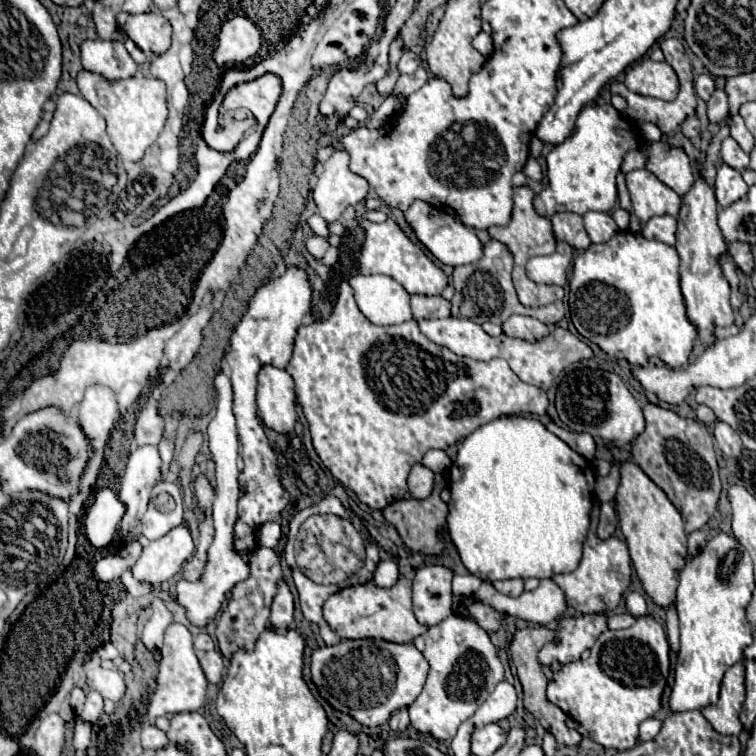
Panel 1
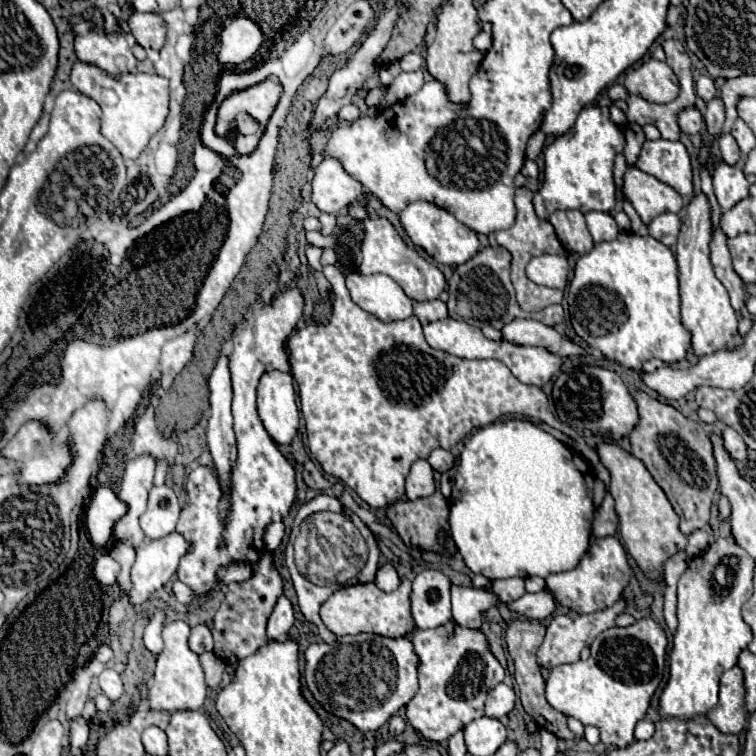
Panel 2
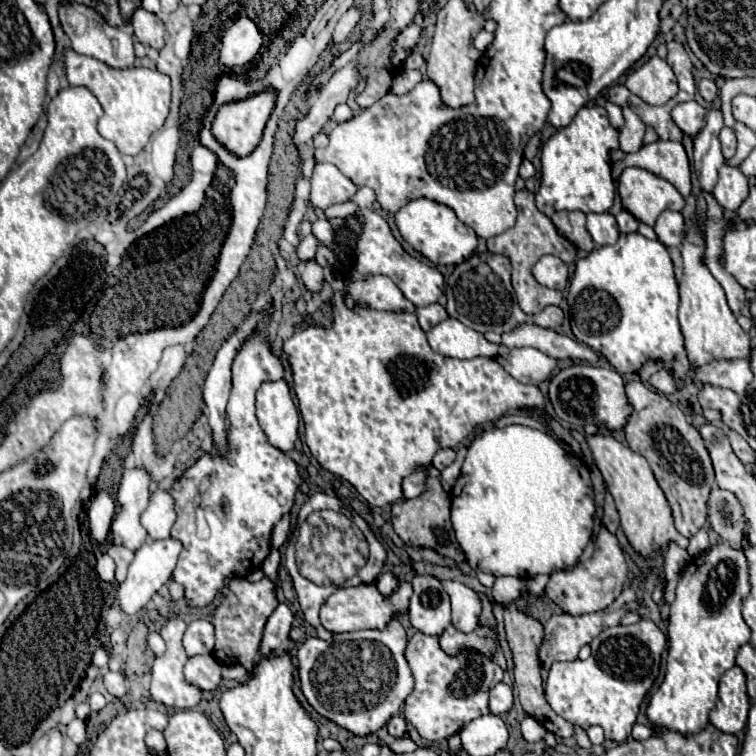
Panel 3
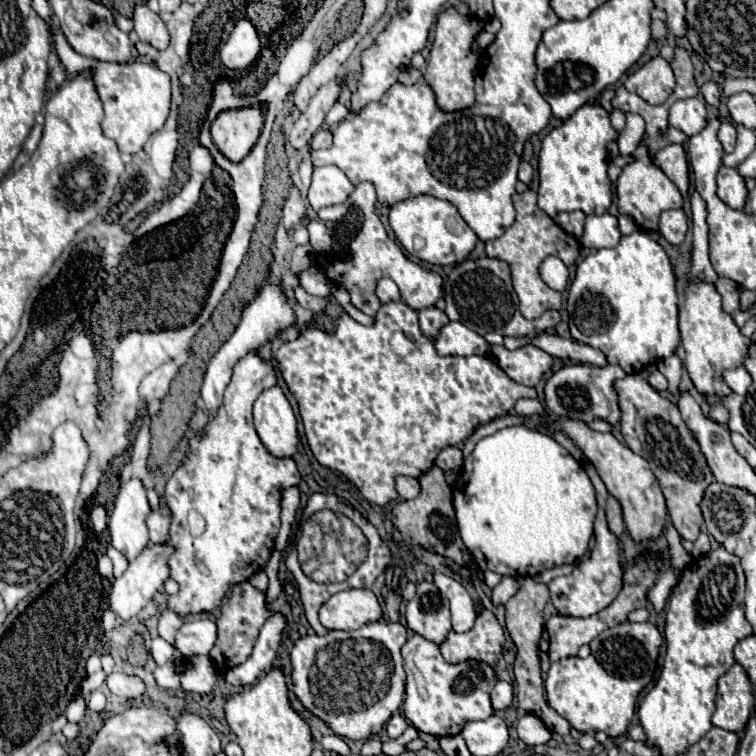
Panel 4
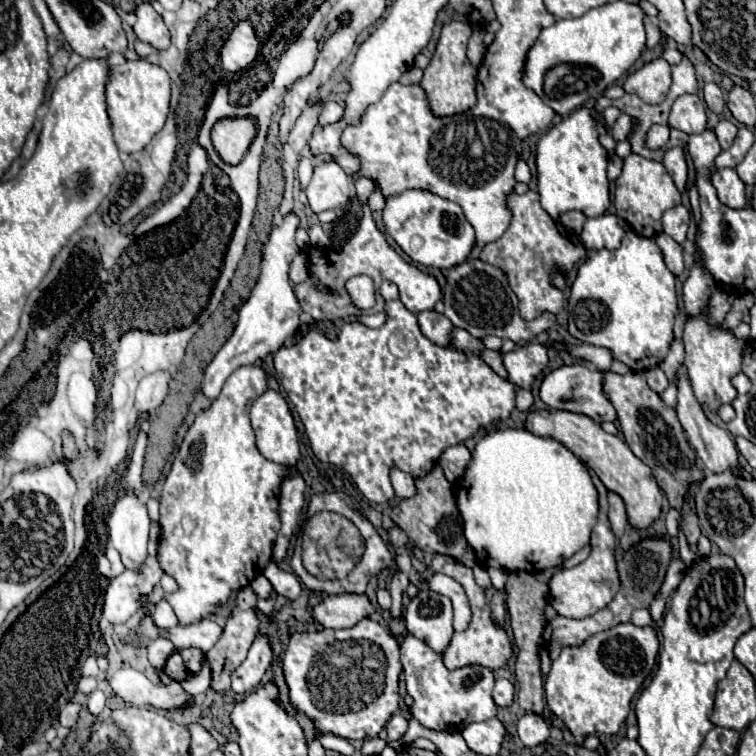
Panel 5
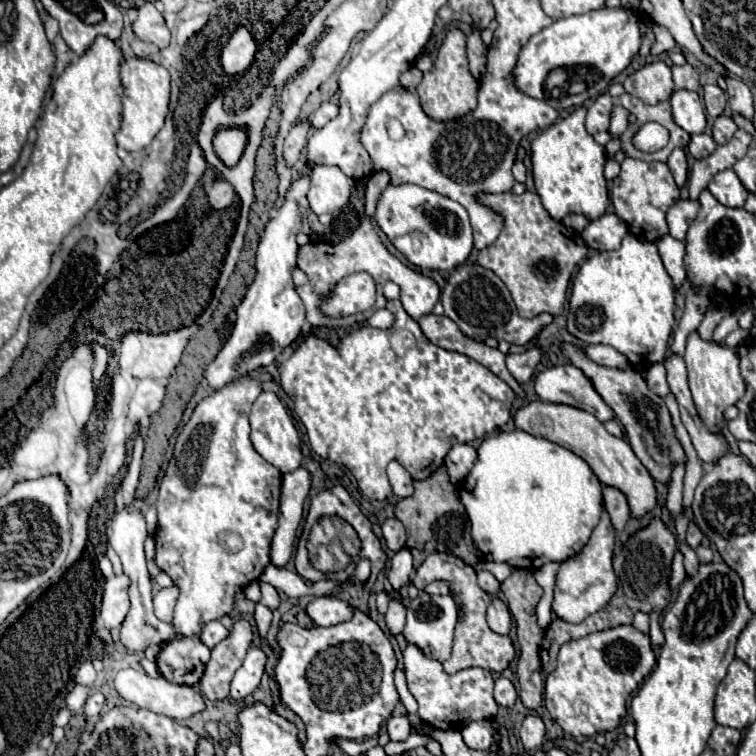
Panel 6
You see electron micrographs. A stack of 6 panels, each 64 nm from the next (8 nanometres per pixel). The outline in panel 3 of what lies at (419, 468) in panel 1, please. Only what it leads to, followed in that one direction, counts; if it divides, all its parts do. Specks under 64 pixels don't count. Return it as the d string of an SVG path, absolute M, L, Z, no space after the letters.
M420 468L412 476L406 476L402 480L404 498L418 498L424 492L424 484L426 484L426 468Z

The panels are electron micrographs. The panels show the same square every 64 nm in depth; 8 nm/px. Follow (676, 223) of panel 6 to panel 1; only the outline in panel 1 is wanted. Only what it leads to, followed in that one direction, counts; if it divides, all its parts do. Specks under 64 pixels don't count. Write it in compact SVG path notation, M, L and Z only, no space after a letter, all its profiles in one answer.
M656 216L652 220L648 220L642 228L642 234L646 238L654 238L660 240L668 246L674 246L674 234L676 234L676 218L674 216Z

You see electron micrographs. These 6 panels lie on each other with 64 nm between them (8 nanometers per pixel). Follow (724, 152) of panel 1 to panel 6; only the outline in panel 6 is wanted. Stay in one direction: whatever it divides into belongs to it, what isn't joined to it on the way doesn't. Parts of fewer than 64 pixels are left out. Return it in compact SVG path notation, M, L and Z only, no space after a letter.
M718 116L716 120L714 120L714 126L712 126L712 138L716 140L716 144L726 144L732 136L734 136L734 132L738 130L738 126L734 124L734 120L730 118L730 116Z

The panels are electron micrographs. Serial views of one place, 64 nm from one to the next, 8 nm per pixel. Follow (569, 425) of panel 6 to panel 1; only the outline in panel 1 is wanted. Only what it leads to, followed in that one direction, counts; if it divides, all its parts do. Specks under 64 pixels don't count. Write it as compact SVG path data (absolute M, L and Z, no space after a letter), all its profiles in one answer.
M614 462L620 468L620 484L616 490L616 512L620 518L620 530L626 538L630 558L638 572L644 590L658 606L668 606L676 598L678 572L686 564L686 532L680 512L668 500L668 496L644 474L634 462Z

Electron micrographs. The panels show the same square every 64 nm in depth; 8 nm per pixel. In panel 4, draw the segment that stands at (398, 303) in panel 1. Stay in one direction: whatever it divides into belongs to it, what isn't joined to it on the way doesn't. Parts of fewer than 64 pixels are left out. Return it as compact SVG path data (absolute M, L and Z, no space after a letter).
M382 278L382 280L378 282L376 296L380 298L382 304L386 304L386 302L392 302L392 300L400 300L400 290L398 290L398 286L396 286L392 280Z

